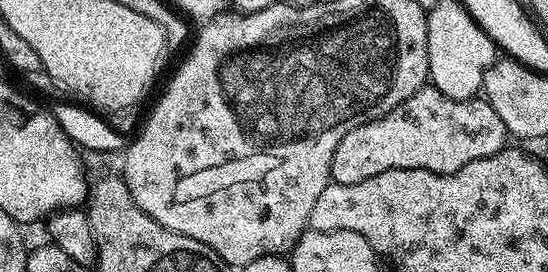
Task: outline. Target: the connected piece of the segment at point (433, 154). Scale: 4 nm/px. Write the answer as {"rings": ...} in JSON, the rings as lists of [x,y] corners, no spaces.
{"rings":[[[424,85],[417,89],[417,93],[413,93],[413,97],[401,101],[401,105],[397,105],[380,119],[371,119],[345,133],[345,137],[337,145],[337,153],[333,153],[331,182],[357,185],[361,181],[369,181],[369,177],[377,177],[377,173],[389,173],[389,169],[427,169],[438,175],[448,175],[457,173],[457,169],[469,165],[469,161],[477,161],[503,150],[508,143],[505,121],[497,117],[497,109],[493,109],[493,105],[489,105],[486,99],[445,97],[445,93],[441,93],[436,87]]]}

